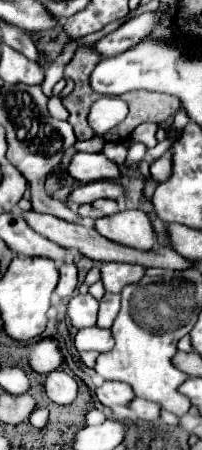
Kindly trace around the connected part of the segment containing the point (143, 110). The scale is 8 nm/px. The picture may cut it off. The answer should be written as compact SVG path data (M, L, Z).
M127 92L127 104L129 104L129 116L115 128L111 128L107 134L103 134L105 142L123 142L131 132L143 124L143 122L155 122L161 124L175 116L175 112L181 108L181 102L171 94L161 92Z

